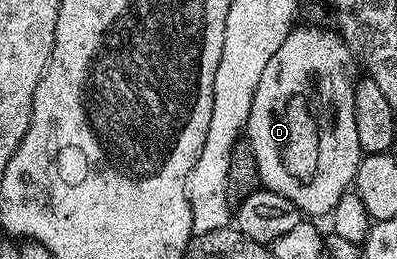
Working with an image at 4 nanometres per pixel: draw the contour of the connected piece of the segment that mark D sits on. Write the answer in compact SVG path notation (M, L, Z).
M301 26L292 29L291 34L285 36L285 44L281 44L281 48L277 48L277 52L273 52L273 56L269 56L269 64L265 64L265 72L261 72L261 81L258 82L257 92L253 96L253 108L249 112L245 138L251 143L253 156L257 156L259 180L266 189L285 196L285 200L289 200L304 215L325 214L327 216L332 213L344 194L348 193L349 187L354 183L355 174L359 170L361 151L357 140L357 120L355 119L357 86L355 82L351 83L351 58L347 55L348 47L345 45L344 35L339 32L334 34L331 30L322 30L319 26Z

